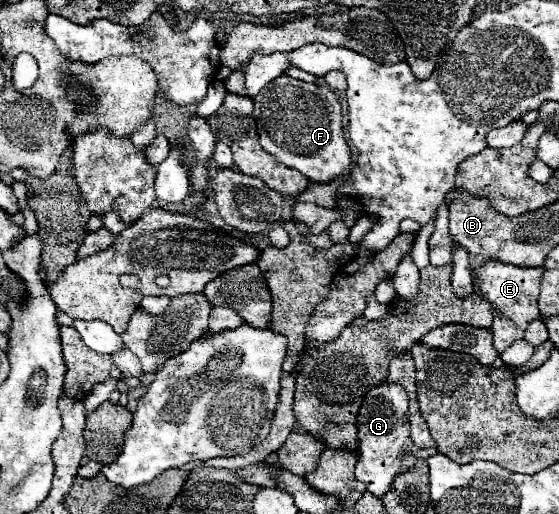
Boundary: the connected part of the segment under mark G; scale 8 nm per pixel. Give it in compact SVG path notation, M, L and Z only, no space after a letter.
M384 382L374 386L364 404L358 410L358 464L356 464L356 480L366 484L368 492L376 498L382 498L392 486L394 478L402 472L408 472L420 458L428 460L438 450L436 448L418 448L410 440L410 420L408 420L408 394L404 386L396 382Z

